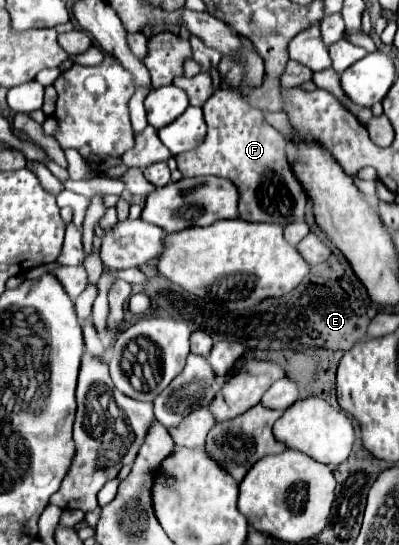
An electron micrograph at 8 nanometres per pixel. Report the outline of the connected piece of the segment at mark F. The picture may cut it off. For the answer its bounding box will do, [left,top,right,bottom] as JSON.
[176,90,306,226]

